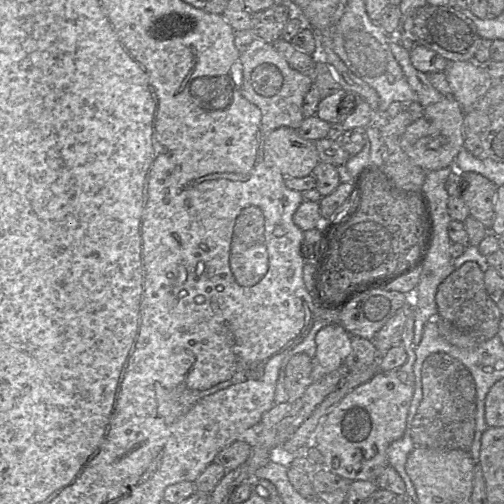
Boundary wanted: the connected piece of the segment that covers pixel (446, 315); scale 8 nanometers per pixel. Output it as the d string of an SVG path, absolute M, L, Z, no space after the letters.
M465 262L444 279L437 289L435 300L438 317L459 330L479 340L488 340L497 335L502 316L486 291L484 272L476 262Z

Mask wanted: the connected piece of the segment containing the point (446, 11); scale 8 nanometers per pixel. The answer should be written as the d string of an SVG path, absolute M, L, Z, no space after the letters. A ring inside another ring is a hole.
M427 4L406 16L400 25L399 33L412 39L444 57L448 62L474 60L480 45L481 36L471 19L454 5L434 6Z

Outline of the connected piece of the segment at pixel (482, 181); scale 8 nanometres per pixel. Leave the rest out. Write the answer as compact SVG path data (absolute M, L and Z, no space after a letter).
M477 173L463 174L465 188L461 198L471 217L482 223L489 231L494 222L494 201L497 186Z

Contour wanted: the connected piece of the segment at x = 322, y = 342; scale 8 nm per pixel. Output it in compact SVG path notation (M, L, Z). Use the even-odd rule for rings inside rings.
M328 324L318 331L316 341L316 356L314 358L312 381L317 380L337 370L351 352L352 336L340 325Z

